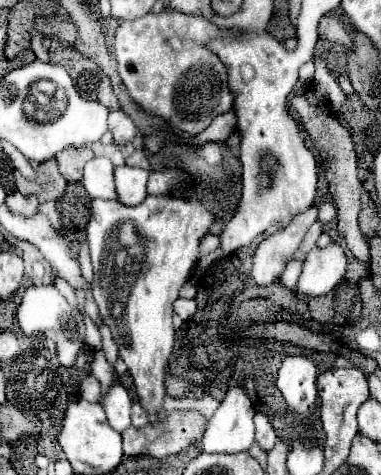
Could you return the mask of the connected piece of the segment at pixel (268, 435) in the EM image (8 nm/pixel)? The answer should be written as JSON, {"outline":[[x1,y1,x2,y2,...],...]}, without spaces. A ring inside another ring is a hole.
{"outline":[[256,413,254,423,256,423,256,443,260,445,260,449,264,449,268,453,276,445,276,439,278,439,276,431,264,413]]}

